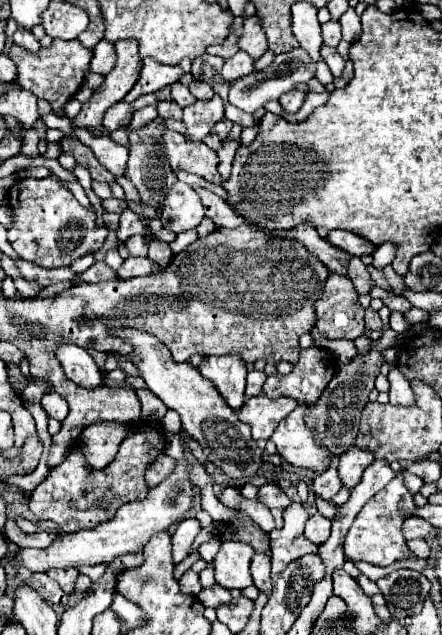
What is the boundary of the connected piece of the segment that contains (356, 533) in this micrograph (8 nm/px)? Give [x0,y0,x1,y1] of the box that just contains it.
[345,474,413,566]

